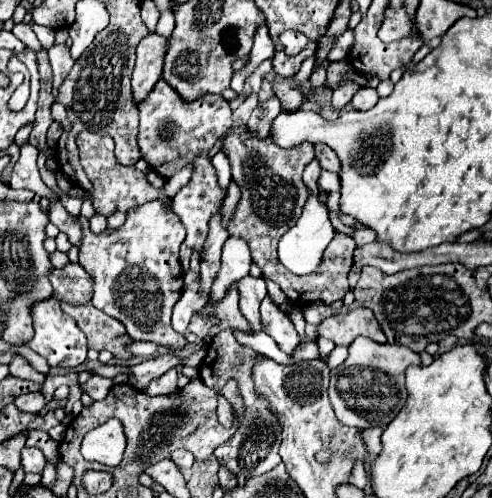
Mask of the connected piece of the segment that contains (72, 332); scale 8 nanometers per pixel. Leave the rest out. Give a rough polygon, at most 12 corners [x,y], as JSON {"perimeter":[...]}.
{"perimeter":[[57,298],[31,308],[27,344],[49,366],[77,368],[87,338]]}

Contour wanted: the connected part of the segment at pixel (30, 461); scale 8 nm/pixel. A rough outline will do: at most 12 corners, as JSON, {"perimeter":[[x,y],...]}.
{"perimeter":[[39,448],[21,450],[25,472],[43,472],[45,456]]}

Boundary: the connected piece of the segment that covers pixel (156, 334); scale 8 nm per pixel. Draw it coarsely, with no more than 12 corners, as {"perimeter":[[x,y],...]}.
{"perimeter":[[161,202],[83,226],[93,306],[171,350],[185,228]]}

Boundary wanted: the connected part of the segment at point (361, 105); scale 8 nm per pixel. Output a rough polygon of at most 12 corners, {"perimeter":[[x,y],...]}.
{"perimeter":[[359,88],[351,100],[355,110],[369,110],[377,104],[375,88]]}

